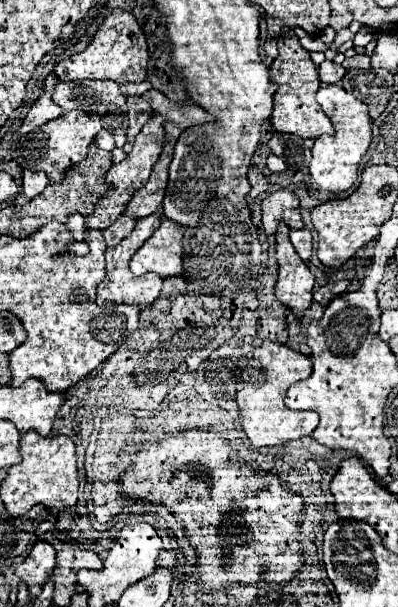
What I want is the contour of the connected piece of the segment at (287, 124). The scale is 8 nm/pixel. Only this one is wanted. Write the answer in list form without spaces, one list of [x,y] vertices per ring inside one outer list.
[[[284,29],[278,39],[278,57],[270,65],[270,77],[278,85],[278,91],[274,93],[274,111],[270,117],[270,123],[278,133],[294,133],[302,139],[308,137],[320,137],[322,133],[334,133],[334,125],[324,115],[320,105],[316,103],[316,91],[320,89],[318,79],[318,67],[312,63],[310,53],[300,45],[298,37]]]

